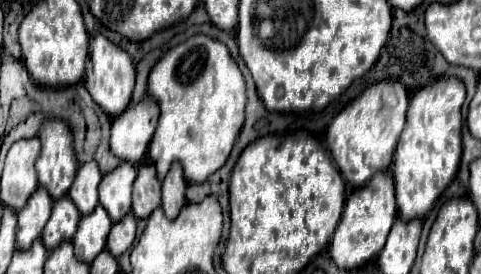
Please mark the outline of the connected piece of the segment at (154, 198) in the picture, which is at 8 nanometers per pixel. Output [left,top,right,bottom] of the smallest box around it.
[133,165,161,219]

